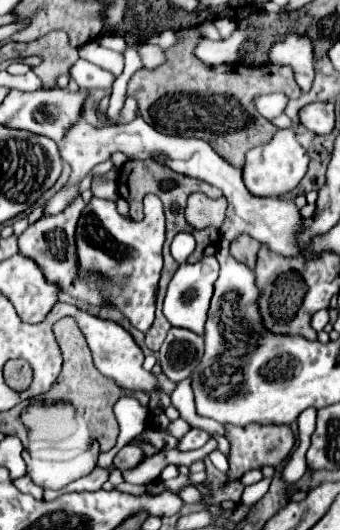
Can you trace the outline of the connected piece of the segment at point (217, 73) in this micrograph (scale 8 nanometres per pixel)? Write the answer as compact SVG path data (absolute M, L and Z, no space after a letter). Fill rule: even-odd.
M182 30L184 32L184 40L166 50L166 64L156 68L156 70L138 70L132 80L128 82L128 96L138 98L138 108L140 108L140 116L144 118L144 122L152 124L152 128L156 128L158 132L164 134L172 134L172 136L186 136L186 138L202 138L208 144L212 144L212 148L226 158L232 166L242 168L244 164L244 132L246 132L246 152L258 144L266 144L274 132L278 130L272 122L264 120L252 106L252 98L256 94L268 94L268 88L274 88L272 82L272 64L264 64L264 66L244 66L244 64L220 64L220 66L206 66L200 60L194 58L192 50L198 44L200 36L194 34L192 30Z

